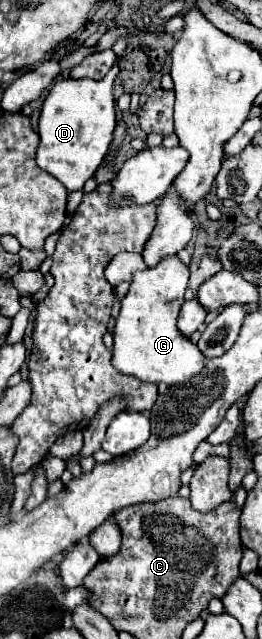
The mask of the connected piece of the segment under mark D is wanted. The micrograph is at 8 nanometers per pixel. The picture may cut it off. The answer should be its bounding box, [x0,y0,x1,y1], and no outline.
[37,60,119,191]

